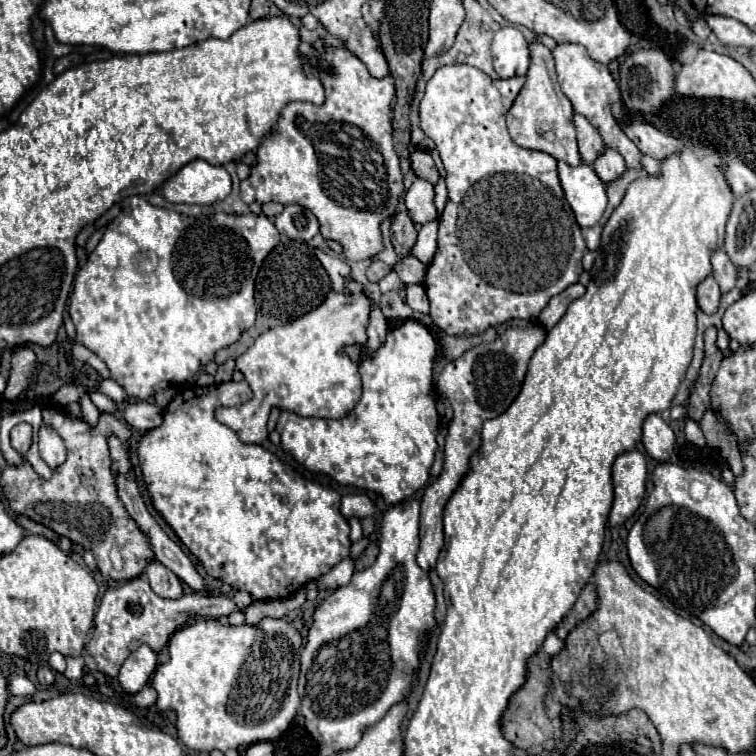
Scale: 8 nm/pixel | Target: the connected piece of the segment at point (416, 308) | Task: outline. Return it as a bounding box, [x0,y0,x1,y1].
[407,284,429,314]

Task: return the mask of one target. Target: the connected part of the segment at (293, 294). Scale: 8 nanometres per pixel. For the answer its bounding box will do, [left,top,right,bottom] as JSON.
[215,240,331,364]

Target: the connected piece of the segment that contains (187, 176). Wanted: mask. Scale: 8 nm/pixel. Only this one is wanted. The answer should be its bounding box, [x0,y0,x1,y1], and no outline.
[157,160,231,204]

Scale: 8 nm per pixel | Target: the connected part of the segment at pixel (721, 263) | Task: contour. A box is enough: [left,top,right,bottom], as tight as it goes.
[711,248,737,292]

